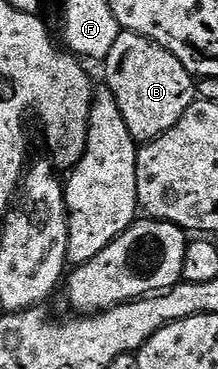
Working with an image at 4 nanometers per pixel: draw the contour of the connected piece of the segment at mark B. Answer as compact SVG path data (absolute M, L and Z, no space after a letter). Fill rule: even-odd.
M122 31L103 61L104 83L115 94L123 122L131 130L131 138L148 142L171 130L183 117L184 111L195 101L195 78L163 46L134 32Z

